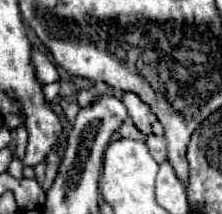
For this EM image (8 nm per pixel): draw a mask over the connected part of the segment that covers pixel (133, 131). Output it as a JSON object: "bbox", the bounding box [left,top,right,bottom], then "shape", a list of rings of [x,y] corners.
{"bbox":[119,119,147,141],"shape":[[[127,119],[127,121],[121,125],[119,133],[121,133],[121,137],[129,137],[129,139],[139,139],[139,141],[145,141],[145,139],[147,139],[147,137],[133,125],[131,119]]]}

